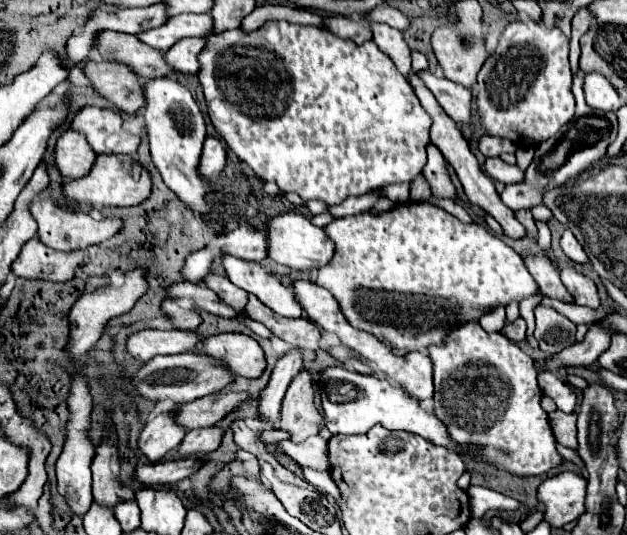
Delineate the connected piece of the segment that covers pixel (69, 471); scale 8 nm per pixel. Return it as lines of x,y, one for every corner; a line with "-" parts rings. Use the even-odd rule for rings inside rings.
77,375
71,385
71,397
67,399
71,417
67,425
65,435
65,449
57,461
57,493
65,499
67,507
79,515
85,517
85,513
91,509
93,497
91,497
91,459
95,455
95,449
89,439
89,413
91,413
91,395
87,389
87,381

